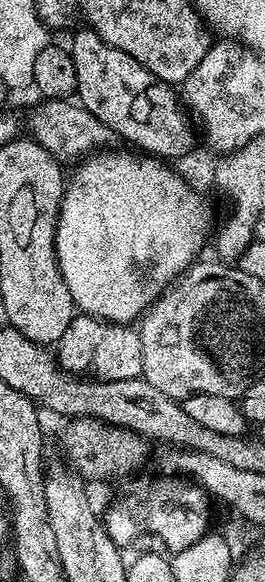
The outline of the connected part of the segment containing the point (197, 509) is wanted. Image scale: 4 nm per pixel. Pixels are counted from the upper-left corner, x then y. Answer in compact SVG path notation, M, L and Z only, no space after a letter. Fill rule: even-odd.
M175 475L155 476L137 476L135 479L129 480L127 482L128 490L109 507L108 514L103 514L104 527L110 539L121 551L128 551L128 548L132 548L133 554L136 555L173 555L193 546L194 543L210 533L208 524L212 521L213 502L204 488L194 481L181 479Z

